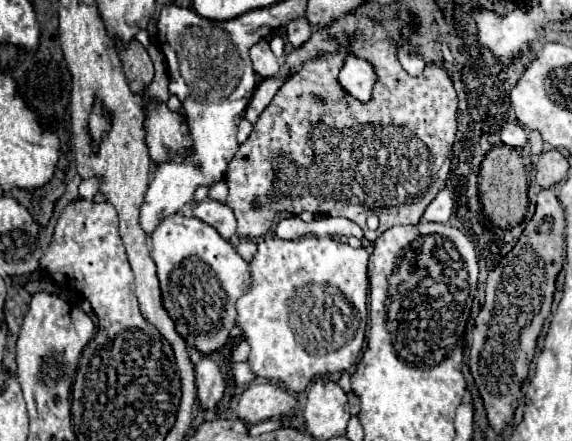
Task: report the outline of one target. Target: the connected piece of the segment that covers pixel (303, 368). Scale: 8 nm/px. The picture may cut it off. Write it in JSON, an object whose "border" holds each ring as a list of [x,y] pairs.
{"border":[[[270,235],[260,239],[258,251],[250,261],[252,285],[248,293],[236,301],[236,325],[250,345],[248,365],[254,375],[280,383],[290,393],[302,393],[316,377],[350,371],[360,359],[368,323],[366,267],[368,253],[364,247],[354,249],[334,237],[306,235],[294,241],[282,241]]]}

